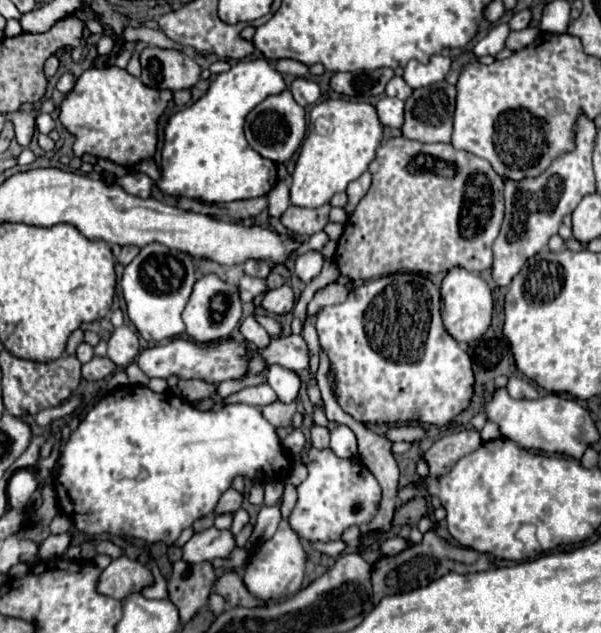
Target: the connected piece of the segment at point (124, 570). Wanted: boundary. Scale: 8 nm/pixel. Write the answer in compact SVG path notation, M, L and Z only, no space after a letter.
M121 556L103 570L97 590L115 600L127 598L131 592L141 592L147 586L153 586L155 578L147 566L127 556Z

